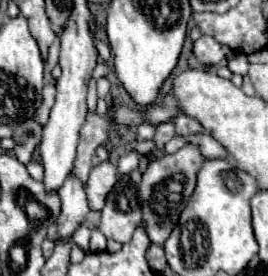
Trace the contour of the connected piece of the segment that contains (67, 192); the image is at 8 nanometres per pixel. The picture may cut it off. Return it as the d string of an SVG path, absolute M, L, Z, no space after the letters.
M70 175L68 183L64 183L64 187L60 189L60 201L62 201L62 211L58 215L56 241L60 239L72 241L74 231L86 221L86 215L90 211L82 183L74 175Z

